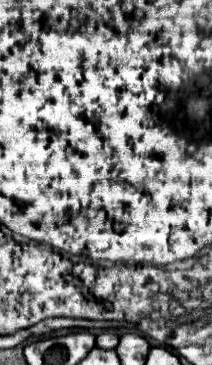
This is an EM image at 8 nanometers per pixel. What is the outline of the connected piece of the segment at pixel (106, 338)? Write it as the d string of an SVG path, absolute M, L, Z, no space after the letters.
M101 332L97 336L97 346L99 348L115 348L115 344L119 344L119 336L113 332Z

